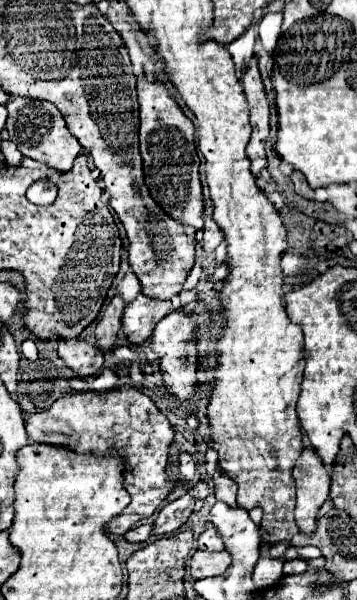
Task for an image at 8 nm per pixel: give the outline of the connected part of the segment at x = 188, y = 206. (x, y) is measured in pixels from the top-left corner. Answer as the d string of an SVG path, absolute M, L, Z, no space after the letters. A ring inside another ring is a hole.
M148 76L138 80L138 102L140 102L140 154L144 164L144 182L156 204L174 220L204 228L202 212L202 188L198 178L198 154L194 146L194 126L184 116L180 106L172 100L164 84L152 82Z

